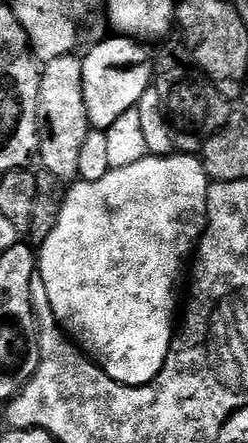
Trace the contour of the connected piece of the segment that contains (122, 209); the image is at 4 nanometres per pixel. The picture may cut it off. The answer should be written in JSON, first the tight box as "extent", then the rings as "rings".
{"extent":[36,152,211,386],"rings":[[[181,152],[168,158],[147,156],[136,164],[128,164],[128,168],[110,170],[104,180],[75,181],[71,185],[74,187],[65,191],[56,228],[52,228],[48,240],[40,243],[36,270],[42,275],[44,288],[48,291],[54,321],[121,386],[148,384],[160,368],[164,368],[170,341],[176,333],[174,309],[180,306],[178,281],[206,229],[206,205],[211,185],[201,157]]]}

